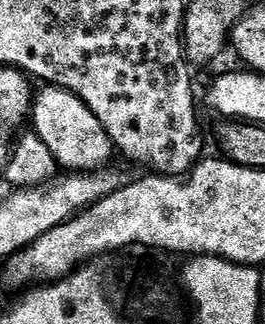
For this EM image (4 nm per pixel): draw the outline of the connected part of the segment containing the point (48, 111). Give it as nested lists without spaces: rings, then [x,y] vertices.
[[[65,86],[50,87],[42,96],[37,96],[32,107],[35,130],[52,149],[59,164],[74,173],[93,173],[105,168],[110,154],[115,154],[116,146],[110,138],[106,126],[98,119],[98,114],[78,95],[73,95]]]

